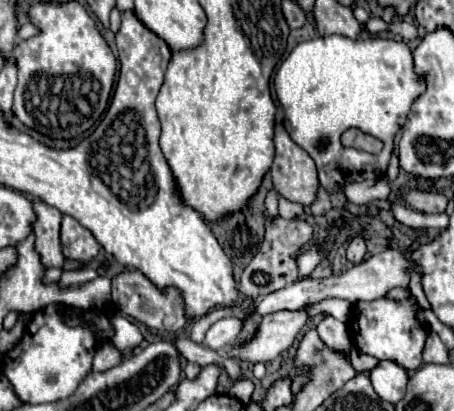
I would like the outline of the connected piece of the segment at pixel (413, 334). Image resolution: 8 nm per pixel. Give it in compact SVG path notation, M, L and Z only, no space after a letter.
M390 298L360 302L354 306L352 316L354 326L358 326L358 332L352 330L350 336L360 352L366 352L378 360L394 360L406 370L416 370L422 366L422 350L428 326L424 322L424 316L418 312L416 302L394 302Z

